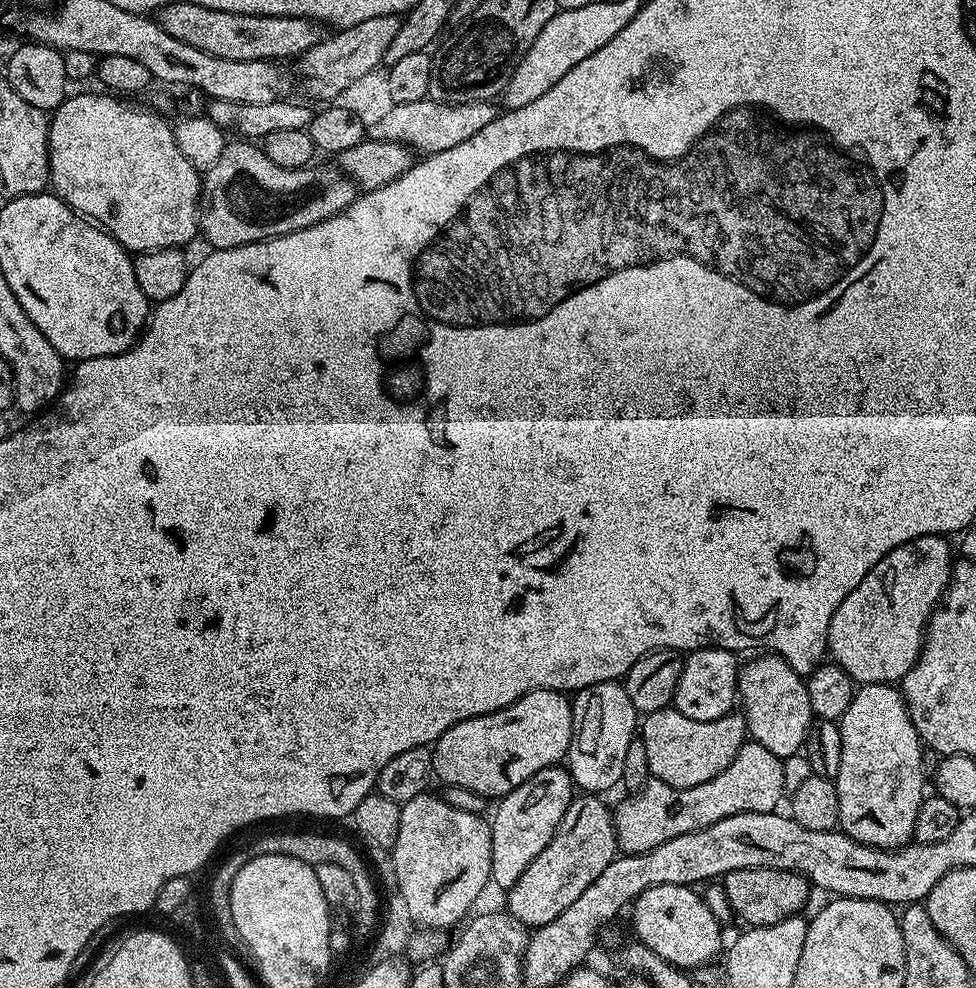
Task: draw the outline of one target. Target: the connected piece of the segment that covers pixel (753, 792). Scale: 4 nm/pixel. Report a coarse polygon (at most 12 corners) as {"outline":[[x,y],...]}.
{"outline":[[746,742],[718,778],[649,779],[615,805],[617,849],[654,850],[777,811],[785,761]]}

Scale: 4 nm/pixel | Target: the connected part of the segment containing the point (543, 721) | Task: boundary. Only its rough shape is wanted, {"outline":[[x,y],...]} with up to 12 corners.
{"outline":[[534,690],[450,726],[437,781],[489,798],[559,765],[572,700]]}

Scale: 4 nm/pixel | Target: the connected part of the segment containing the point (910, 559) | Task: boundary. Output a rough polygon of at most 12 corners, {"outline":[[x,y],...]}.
{"outline":[[954,548],[890,550],[842,598],[828,650],[857,685],[920,657]]}

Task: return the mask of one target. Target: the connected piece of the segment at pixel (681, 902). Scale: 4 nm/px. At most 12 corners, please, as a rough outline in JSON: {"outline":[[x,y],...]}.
{"outline":[[650,886],[632,901],[635,939],[676,968],[726,939],[703,895]]}

